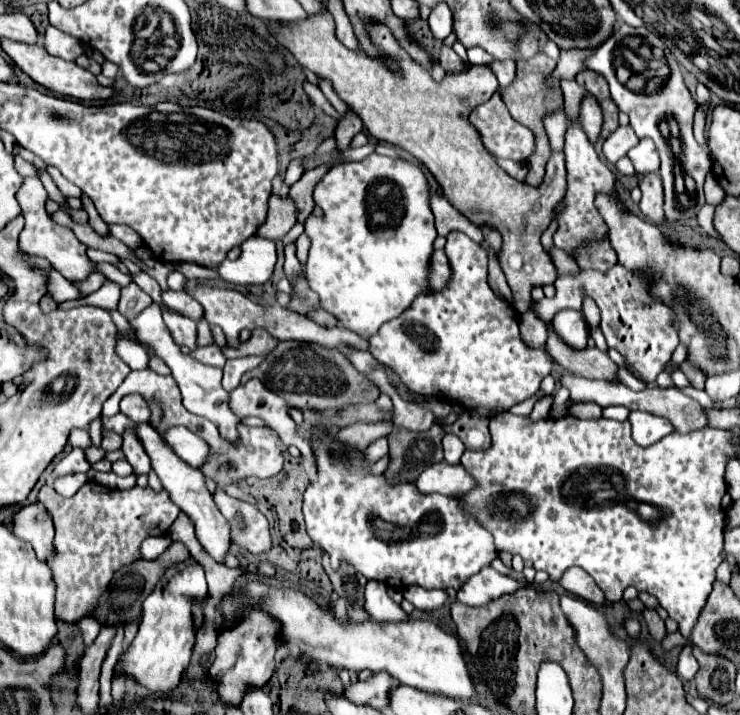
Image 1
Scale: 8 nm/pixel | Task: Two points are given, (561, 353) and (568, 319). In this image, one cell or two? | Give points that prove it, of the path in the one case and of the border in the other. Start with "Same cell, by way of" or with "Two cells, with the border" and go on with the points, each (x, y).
Two cells, with the border (550, 325), (554, 328), (556, 335), (564, 343), (566, 343), (566, 345), (568, 345), (570, 349), (581, 351), (589, 348)

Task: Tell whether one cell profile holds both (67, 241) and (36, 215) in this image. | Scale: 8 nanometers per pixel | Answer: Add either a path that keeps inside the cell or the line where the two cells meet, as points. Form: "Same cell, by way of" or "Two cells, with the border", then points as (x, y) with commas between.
Same cell, by way of (47, 232)

